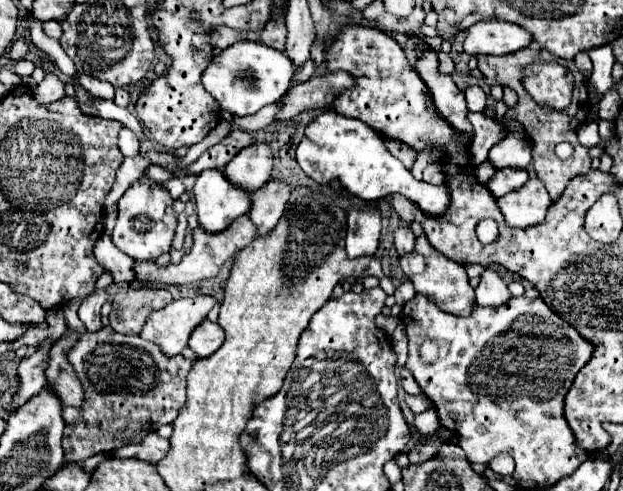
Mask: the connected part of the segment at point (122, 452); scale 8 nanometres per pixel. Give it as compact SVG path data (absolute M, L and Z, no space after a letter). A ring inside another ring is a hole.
M153 432L145 440L141 440L141 444L117 448L115 452L111 452L109 458L139 458L139 460L157 464L167 454L167 450L169 450L169 440L165 440L157 432Z

